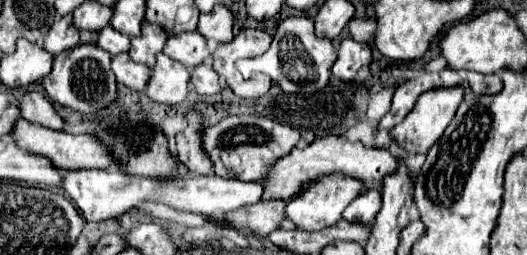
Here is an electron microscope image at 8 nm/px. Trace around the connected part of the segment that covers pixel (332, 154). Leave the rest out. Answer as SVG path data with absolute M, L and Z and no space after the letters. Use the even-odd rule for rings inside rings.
M326 136L320 140L314 140L304 150L294 148L286 156L278 158L270 166L266 178L262 180L262 186L264 186L264 198L262 200L288 202L294 196L298 196L300 190L306 190L314 180L318 180L320 176L326 176L326 174L352 176L352 178L364 182L366 188L372 184L382 186L384 176L394 174L396 166L398 166L398 158L384 148L366 148L362 142L350 142L344 136Z

